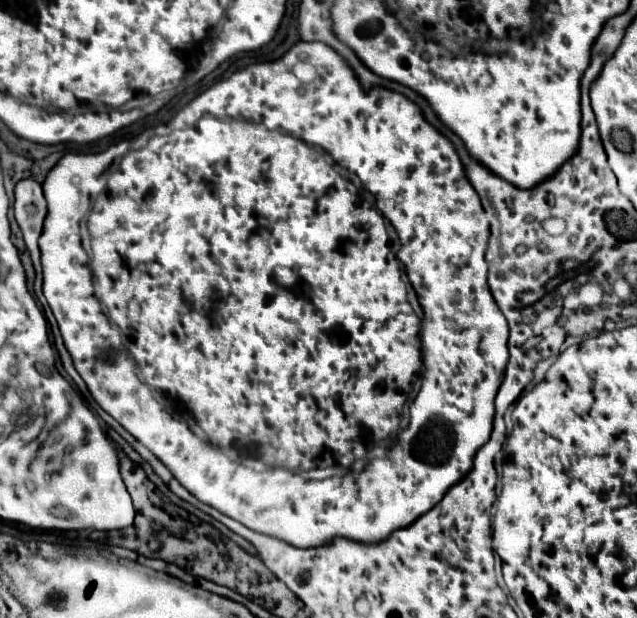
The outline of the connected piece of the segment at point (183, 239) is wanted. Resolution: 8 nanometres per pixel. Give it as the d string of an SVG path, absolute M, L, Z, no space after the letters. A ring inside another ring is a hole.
M296 42L284 56L276 58L276 60L270 60L270 62L256 62L256 64L248 64L244 68L240 68L238 72L234 72L230 78L224 78L216 84L212 84L206 92L202 92L200 96L196 96L192 102L180 109L176 115L165 124L166 130L174 130L174 132L168 134L168 136L156 136L162 132L162 126L158 128L146 128L142 134L138 134L134 138L134 144L138 146L144 146L148 142L148 138L152 138L144 148L140 150L134 150L128 152L122 156L118 155L118 145L127 141L128 139L121 140L121 142L110 146L109 149L99 153L67 153L66 156L62 156L58 160L58 164L46 174L46 180L42 184L44 188L44 196L46 196L46 202L48 202L48 214L44 218L44 230L42 230L42 236L40 236L40 246L42 246L42 268L44 268L44 296L54 312L54 318L58 320L58 328L62 332L62 338L64 338L64 346L66 350L70 352L72 356L72 362L74 362L74 368L78 370L78 374L82 376L82 380L86 382L90 394L94 396L94 400L98 402L98 406L108 412L120 426L124 426L138 442L142 442L146 448L150 448L150 452L154 456L158 456L158 460L162 460L164 466L168 466L168 470L172 472L172 476L192 494L196 496L200 502L220 510L222 514L230 516L232 520L238 520L240 524L248 526L250 530L254 532L260 532L260 534L266 534L266 536L272 536L272 538L278 538L278 540L284 540L296 548L316 548L316 546L326 546L330 544L332 540L336 538L348 538L348 540L358 540L358 542L364 542L364 544L378 544L382 542L386 536L390 536L394 530L398 528L406 528L410 526L418 516L426 514L428 510L432 510L440 498L448 492L448 488L452 488L454 484L458 484L470 470L472 470L472 462L474 462L474 456L476 452L480 450L480 446L484 446L488 440L490 440L490 434L492 434L492 420L494 420L494 398L496 398L496 392L500 388L500 382L504 378L504 370L506 370L506 364L508 364L508 348L506 348L506 340L508 340L508 324L506 324L506 318L504 314L500 312L500 308L496 306L492 294L490 294L490 288L486 284L486 272L488 272L488 266L486 266L486 260L484 260L484 252L486 252L486 246L488 246L488 238L490 238L490 222L488 222L488 216L486 212L482 210L482 204L480 204L480 198L476 194L476 190L470 186L470 182L466 182L466 176L462 174L462 164L460 164L460 158L454 150L454 146L434 128L430 126L422 112L418 110L418 106L414 102L410 102L408 98L404 98L402 94L398 92L392 92L392 90L386 90L386 88L372 88L372 90L362 90L362 86L358 84L352 68L334 52L330 50L330 46L326 44L320 44L320 42ZM326 154L330 154L331 157L344 168L348 170L354 170L358 174L358 178L364 182L366 190L370 190L372 194L368 194L364 188L358 188L352 180L344 178L340 172L334 170L332 164L328 164L326 160ZM90 191L100 191L100 196L90 200ZM380 214L386 214L386 218L394 224L396 232L398 232L398 238L400 238L400 250L398 250L398 260L404 264L406 268L406 274L408 274L408 280L412 284L412 288L416 290L418 294L418 300L420 300L420 306L424 313L424 317L421 321L418 320L418 316L414 314L412 306L408 304L408 298L406 298L406 286L402 282L402 270L400 270L400 264L396 260L396 254L392 252L392 244L390 244L390 236L388 236L388 230L386 230L386 224L384 224L384 216ZM88 217L88 230L90 230L90 238L92 238L92 248L90 248L90 264L86 264L86 252L82 248L82 242L80 242L80 220ZM422 358L424 358L424 370L422 370L422 388L418 392L418 396L414 398L414 402L410 404L410 426L400 432L398 436L393 438L390 447L386 453L386 458L378 458L374 460L372 458L372 446L380 444L382 440L386 440L388 436L396 434L400 430L400 422L402 422L402 410L404 410L404 402L406 402L406 396L412 392L414 388L414 382L418 380L420 376L420 368L422 368ZM154 390L160 390L162 392L162 400L168 404L168 408L164 406L164 402L158 402L158 398L154 396ZM262 422L266 422L266 426L272 426L272 428L278 428L278 432L284 432L284 430L290 430L290 434L262 434Z

